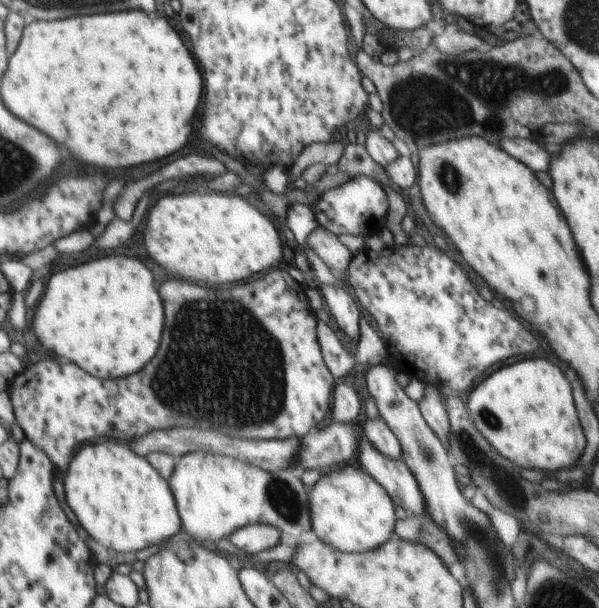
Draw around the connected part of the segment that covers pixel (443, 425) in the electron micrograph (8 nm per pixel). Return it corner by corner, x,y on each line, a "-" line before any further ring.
428,386
424,391
423,399
417,403
425,421
430,425
430,428
433,428
433,431
447,448
449,443
449,414
446,412
442,393
443,390
437,386

